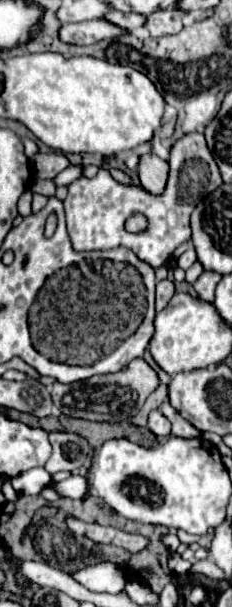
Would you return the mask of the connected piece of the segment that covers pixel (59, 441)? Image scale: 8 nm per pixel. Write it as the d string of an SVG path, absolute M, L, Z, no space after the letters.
M49 433L49 443L53 447L53 455L45 469L51 475L57 471L75 471L83 467L89 457L89 443L75 433Z

